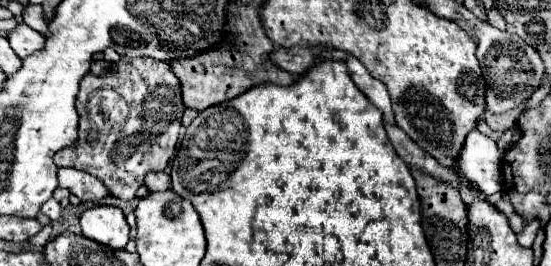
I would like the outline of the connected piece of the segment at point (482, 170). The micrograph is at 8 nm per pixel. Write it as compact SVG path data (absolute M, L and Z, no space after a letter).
M479 131L469 133L459 157L459 171L467 179L475 181L485 195L493 195L503 189L499 147Z

